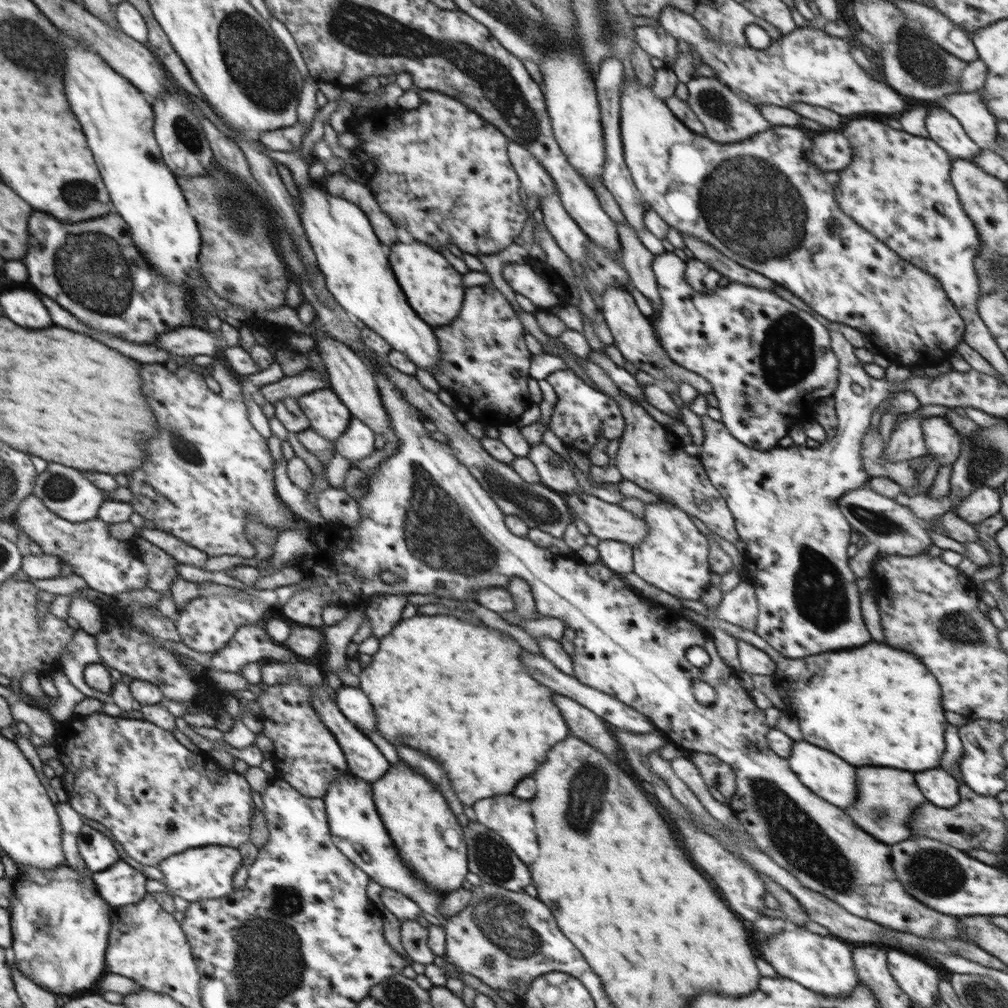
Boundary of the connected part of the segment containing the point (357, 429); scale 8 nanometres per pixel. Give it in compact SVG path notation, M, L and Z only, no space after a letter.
M351 415L351 421L348 428L344 431L344 434L336 439L334 442L335 453L342 455L348 462L358 462L366 457L370 457L374 453L374 436L375 432L359 418Z

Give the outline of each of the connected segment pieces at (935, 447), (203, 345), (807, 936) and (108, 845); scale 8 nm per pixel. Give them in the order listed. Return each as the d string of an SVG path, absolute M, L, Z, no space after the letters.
M926 417L921 424L927 454L941 466L953 465L962 448L962 436L945 417Z
M223 321L218 330L206 331L194 326L174 329L160 334L159 340L153 345L178 356L204 354L217 357L222 349L240 345L239 340L239 329Z
M793 925L770 936L760 946L762 958L770 962L776 972L784 978L803 985L817 994L829 997L847 997L859 986L860 979L852 959L852 952L845 944L845 940L837 937L826 937L808 932Z
M85 825L81 828L77 838L77 845L82 860L93 872L99 873L110 869L120 860L116 845L109 837L100 831Z

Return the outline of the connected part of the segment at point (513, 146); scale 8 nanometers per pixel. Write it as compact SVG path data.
M509 141L507 153L528 195L538 196L539 205L544 197L556 195L555 182L535 156L516 142Z

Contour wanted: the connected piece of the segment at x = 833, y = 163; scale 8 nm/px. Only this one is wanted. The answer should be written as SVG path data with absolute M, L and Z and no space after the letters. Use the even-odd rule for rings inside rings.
M839 130L809 132L813 149L807 158L822 171L846 169L852 162L850 141Z

